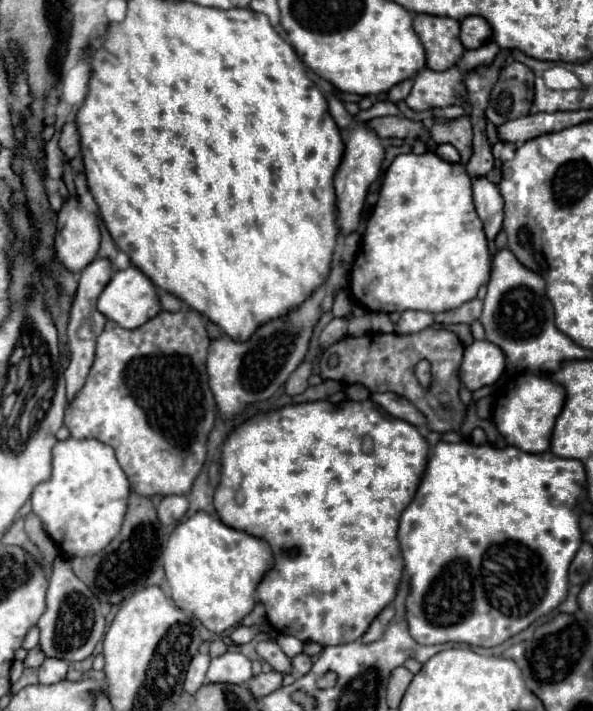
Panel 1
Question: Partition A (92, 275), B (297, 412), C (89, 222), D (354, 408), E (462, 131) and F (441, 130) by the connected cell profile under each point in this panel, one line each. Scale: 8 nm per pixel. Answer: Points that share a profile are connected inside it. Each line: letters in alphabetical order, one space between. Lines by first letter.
A
B D
C
E F

